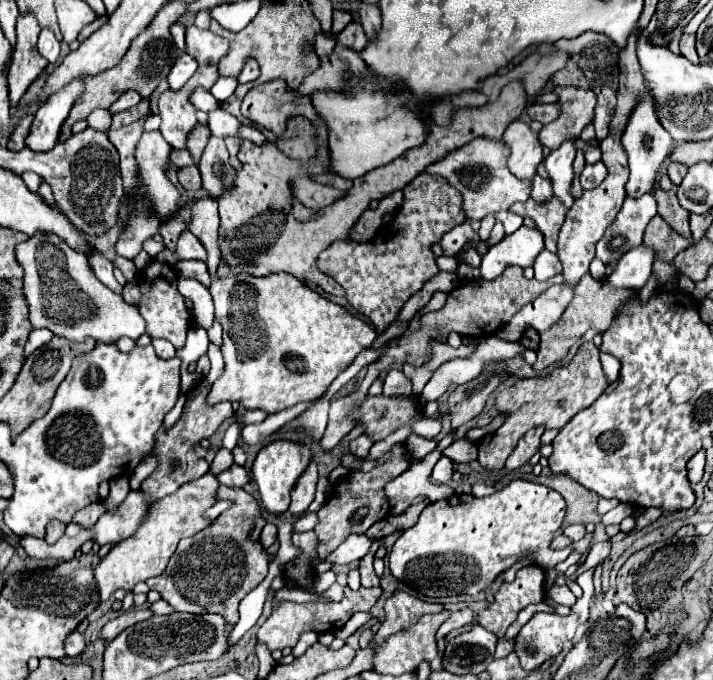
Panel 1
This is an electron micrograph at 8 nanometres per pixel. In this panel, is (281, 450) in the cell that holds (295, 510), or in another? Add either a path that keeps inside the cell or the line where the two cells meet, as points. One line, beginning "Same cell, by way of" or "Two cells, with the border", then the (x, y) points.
Two cells, with the border (288, 511), (291, 491), (294, 491), (294, 488), (298, 486), (299, 479), (302, 478), (310, 462), (313, 461)

